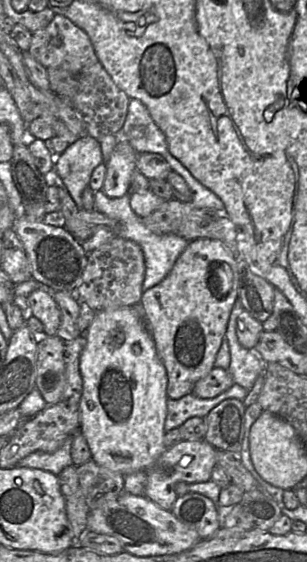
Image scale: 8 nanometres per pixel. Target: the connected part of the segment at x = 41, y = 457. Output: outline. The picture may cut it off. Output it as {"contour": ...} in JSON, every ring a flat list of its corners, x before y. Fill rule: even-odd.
{"contour":[[68,437,54,453,36,451,18,462,16,466,49,471,57,476,68,466,73,465,71,457,73,437]]}

